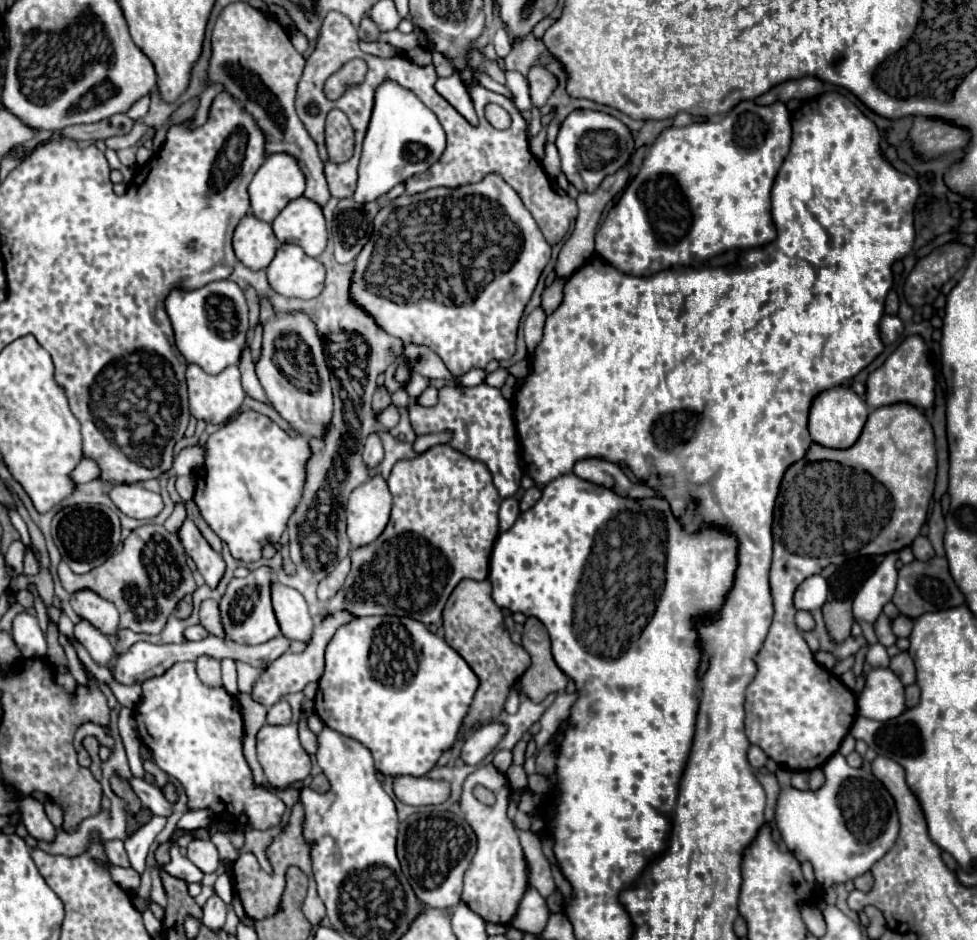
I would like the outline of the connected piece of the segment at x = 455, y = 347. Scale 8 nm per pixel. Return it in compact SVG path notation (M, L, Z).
M493 173L475 185L463 185L459 189L431 189L431 191L419 193L419 195L401 195L401 197L393 199L387 207L383 207L375 217L375 229L373 229L371 239L367 241L367 245L355 259L349 295L351 295L351 301L363 313L367 313L379 329L383 329L385 333L389 333L393 337L399 337L403 343L421 343L421 345L429 347L431 351L435 351L441 357L441 361L451 371L451 375L461 375L473 367L485 367L491 359L503 361L503 359L513 357L517 327L519 327L523 309L529 303L531 293L541 277L543 267L549 263L549 259L551 259L551 247L545 241L539 225L535 223L531 213L525 209L519 195L499 175Z

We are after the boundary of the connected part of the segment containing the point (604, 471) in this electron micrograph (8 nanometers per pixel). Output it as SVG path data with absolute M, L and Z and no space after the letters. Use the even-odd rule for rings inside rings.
M583 459L573 467L573 473L585 481L591 481L595 485L607 487L613 493L629 499L643 499L651 497L653 489L649 489L643 483L633 483L617 465L601 459Z

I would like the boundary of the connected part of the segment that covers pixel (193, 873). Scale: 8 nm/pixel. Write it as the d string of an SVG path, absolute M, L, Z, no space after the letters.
M179 847L173 849L173 859L167 865L167 871L187 883L201 883L203 881L203 871L199 867L195 867L187 857L181 857Z

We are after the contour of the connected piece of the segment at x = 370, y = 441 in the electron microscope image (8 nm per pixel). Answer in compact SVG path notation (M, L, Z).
M371 433L365 441L365 449L363 449L363 461L367 463L367 467L377 467L383 459L383 445L381 445L381 437L379 433Z

